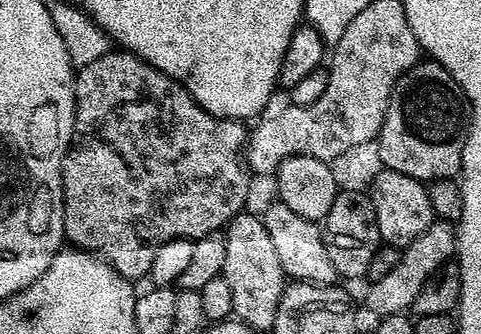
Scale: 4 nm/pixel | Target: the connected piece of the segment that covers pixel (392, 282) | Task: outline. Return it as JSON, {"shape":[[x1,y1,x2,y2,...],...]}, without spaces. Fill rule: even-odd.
{"shape":[[433,220,426,231,401,250,399,263,392,267,386,275,375,278,370,283,372,285,366,291,367,307,376,317,407,312,414,299,418,297,422,284,438,267,447,264,455,256,455,252,455,228,449,222]]}

